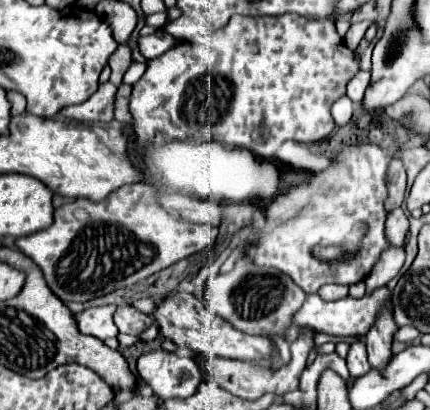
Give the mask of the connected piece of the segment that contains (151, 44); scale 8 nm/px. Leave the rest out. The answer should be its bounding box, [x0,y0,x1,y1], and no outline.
[137,30,175,60]

